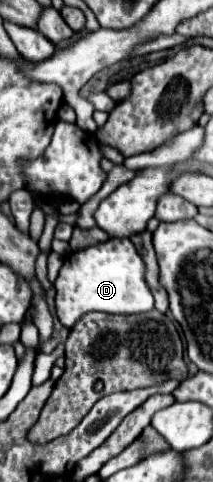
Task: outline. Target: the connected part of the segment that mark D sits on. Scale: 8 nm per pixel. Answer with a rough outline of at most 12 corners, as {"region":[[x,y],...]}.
{"region":[[128,237],[68,253],[54,283],[70,329],[93,311],[152,311]]}

